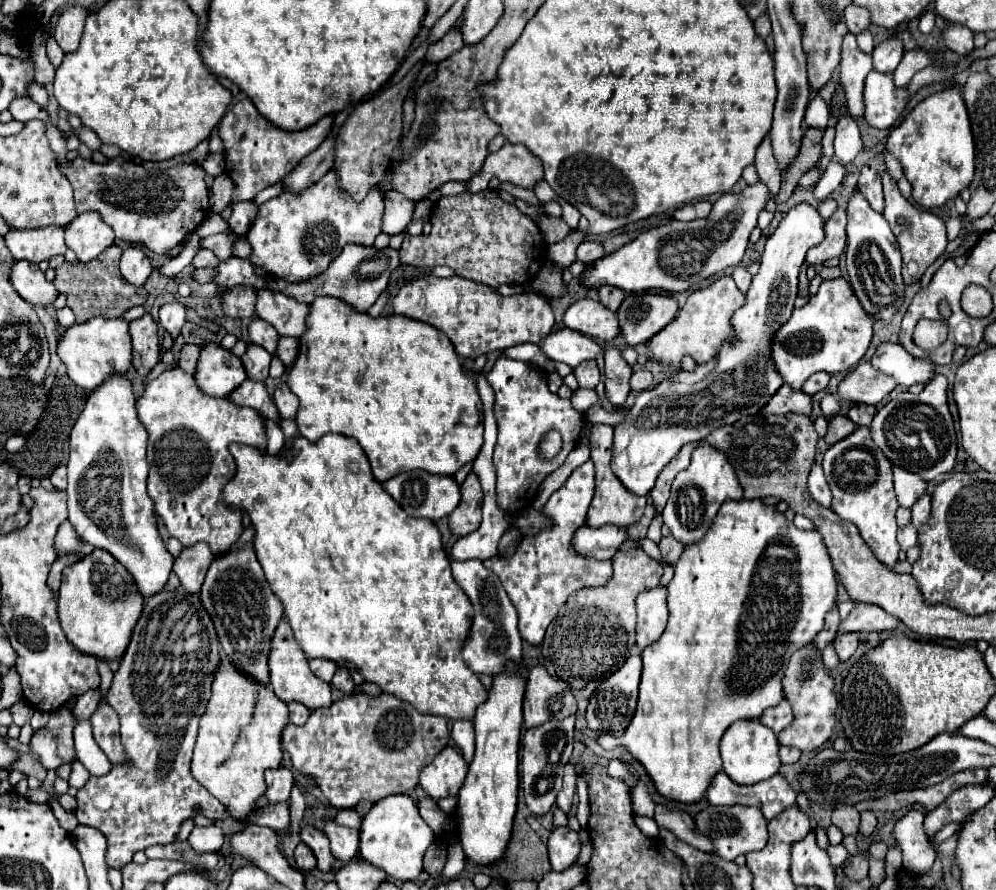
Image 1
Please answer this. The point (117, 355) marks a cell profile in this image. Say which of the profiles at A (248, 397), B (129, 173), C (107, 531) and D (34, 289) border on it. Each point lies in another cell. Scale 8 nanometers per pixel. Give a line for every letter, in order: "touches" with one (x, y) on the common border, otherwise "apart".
A: apart
B: apart
C: touches (108, 379)
D: apart

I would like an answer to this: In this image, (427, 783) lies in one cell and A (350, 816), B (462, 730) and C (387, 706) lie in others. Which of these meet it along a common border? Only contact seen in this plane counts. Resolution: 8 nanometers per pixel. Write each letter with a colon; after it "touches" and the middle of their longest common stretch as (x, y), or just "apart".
A: apart
B: touches (463, 757)
C: touches (429, 764)

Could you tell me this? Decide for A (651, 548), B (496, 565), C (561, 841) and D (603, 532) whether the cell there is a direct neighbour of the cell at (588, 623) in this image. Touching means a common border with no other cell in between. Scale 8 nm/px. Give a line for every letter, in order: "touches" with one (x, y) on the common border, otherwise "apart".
A: touches (649, 555)
B: touches (598, 585)
C: apart
D: touches (618, 548)

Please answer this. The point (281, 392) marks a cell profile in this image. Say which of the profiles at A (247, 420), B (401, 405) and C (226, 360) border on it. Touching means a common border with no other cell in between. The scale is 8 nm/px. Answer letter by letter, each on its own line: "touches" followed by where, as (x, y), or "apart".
A: apart
B: touches (296, 396)
C: apart

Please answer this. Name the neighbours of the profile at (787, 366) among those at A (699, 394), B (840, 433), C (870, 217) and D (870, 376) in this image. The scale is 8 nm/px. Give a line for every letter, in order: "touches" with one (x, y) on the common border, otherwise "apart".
A: touches (772, 345)
B: apart
C: touches (860, 302)
D: touches (852, 368)

